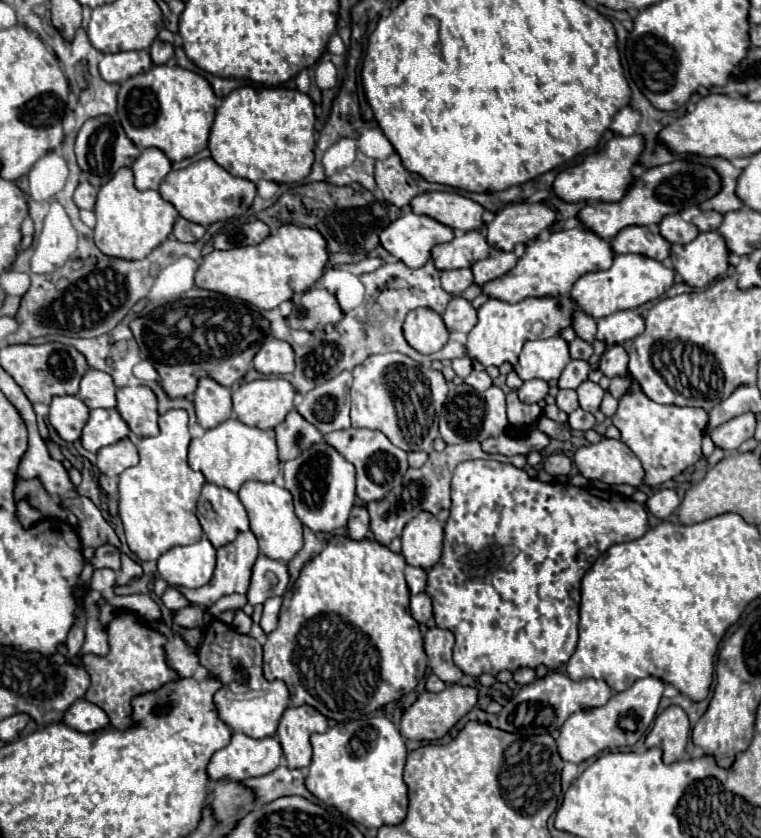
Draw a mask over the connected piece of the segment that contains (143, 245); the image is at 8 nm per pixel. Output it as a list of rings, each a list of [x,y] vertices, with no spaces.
[[[122,167],[120,171],[116,171],[116,175],[100,187],[94,213],[96,247],[104,255],[122,259],[144,259],[154,247],[158,247],[170,235],[174,221],[178,219],[176,207],[164,201],[158,191],[138,191],[134,187],[134,175],[130,167]]]

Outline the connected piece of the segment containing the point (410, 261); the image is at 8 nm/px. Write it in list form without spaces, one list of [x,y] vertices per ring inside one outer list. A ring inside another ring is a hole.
[[[406,213],[380,233],[382,247],[408,267],[422,267],[438,243],[454,239],[454,231],[432,217]]]

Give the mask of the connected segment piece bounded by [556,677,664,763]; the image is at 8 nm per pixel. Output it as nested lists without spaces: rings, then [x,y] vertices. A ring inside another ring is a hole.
[[[646,677],[646,679],[638,679],[630,689],[622,693],[614,693],[610,701],[602,707],[572,713],[562,725],[560,737],[556,741],[560,757],[564,761],[582,763],[604,749],[634,745],[648,731],[652,719],[656,717],[662,691],[664,691],[664,683],[660,679]]]

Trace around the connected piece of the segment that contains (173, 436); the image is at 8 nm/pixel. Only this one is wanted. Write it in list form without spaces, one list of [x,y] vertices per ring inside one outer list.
[[[170,409],[158,419],[160,433],[156,437],[144,437],[138,443],[140,463],[126,469],[120,475],[118,481],[118,513],[124,525],[126,543],[130,551],[142,559],[142,561],[156,561],[160,555],[164,555],[168,549],[176,545],[190,545],[196,543],[202,537],[202,527],[196,517],[196,501],[200,497],[200,491],[204,487],[204,475],[196,473],[188,467],[186,455],[190,445],[190,433],[188,433],[188,413],[184,409]]]

